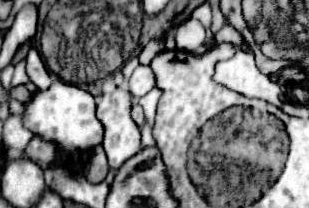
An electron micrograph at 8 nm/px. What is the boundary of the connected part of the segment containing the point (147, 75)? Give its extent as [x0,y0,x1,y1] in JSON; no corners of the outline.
[129,64,155,98]

